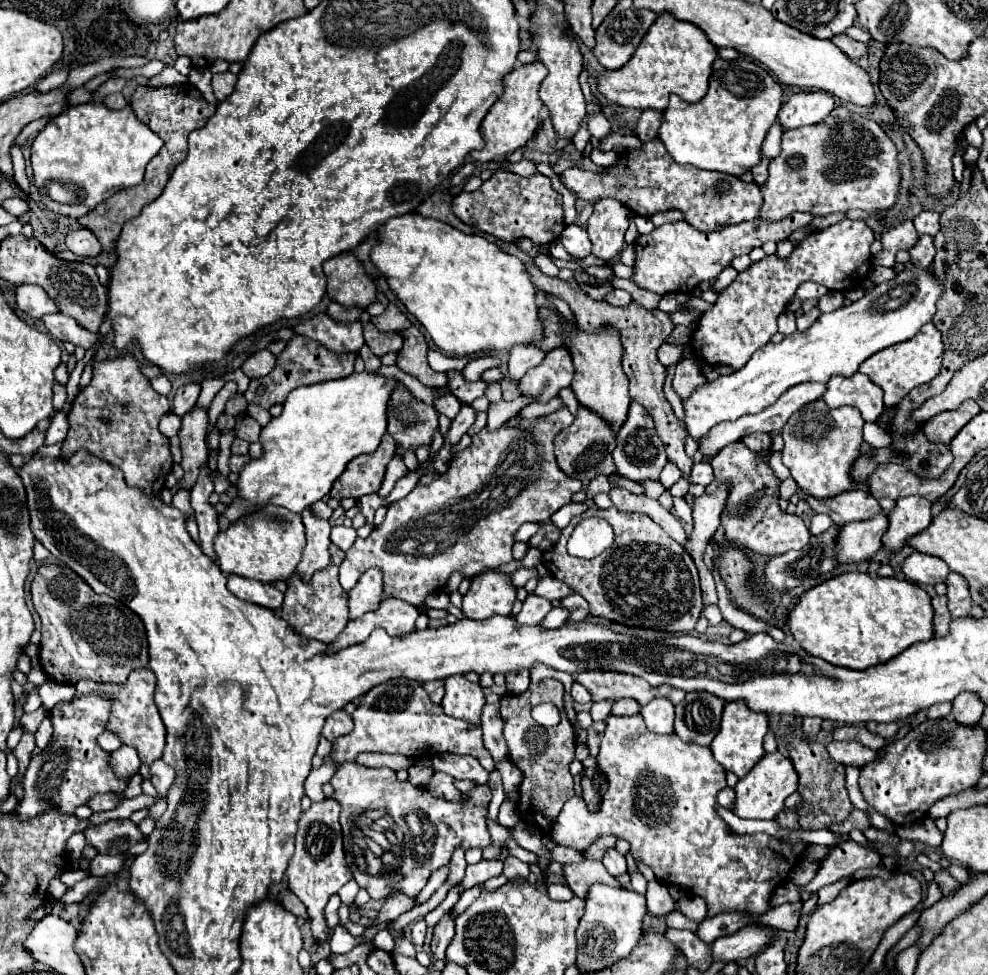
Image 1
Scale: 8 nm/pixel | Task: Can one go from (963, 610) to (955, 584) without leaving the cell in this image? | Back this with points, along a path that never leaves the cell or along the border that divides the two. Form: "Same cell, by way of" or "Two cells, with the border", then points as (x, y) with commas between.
Same cell, by way of (959, 604)

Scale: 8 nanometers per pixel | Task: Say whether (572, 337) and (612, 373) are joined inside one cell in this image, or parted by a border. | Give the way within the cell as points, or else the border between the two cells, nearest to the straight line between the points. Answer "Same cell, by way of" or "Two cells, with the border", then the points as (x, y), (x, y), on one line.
Same cell, by way of (591, 359)

